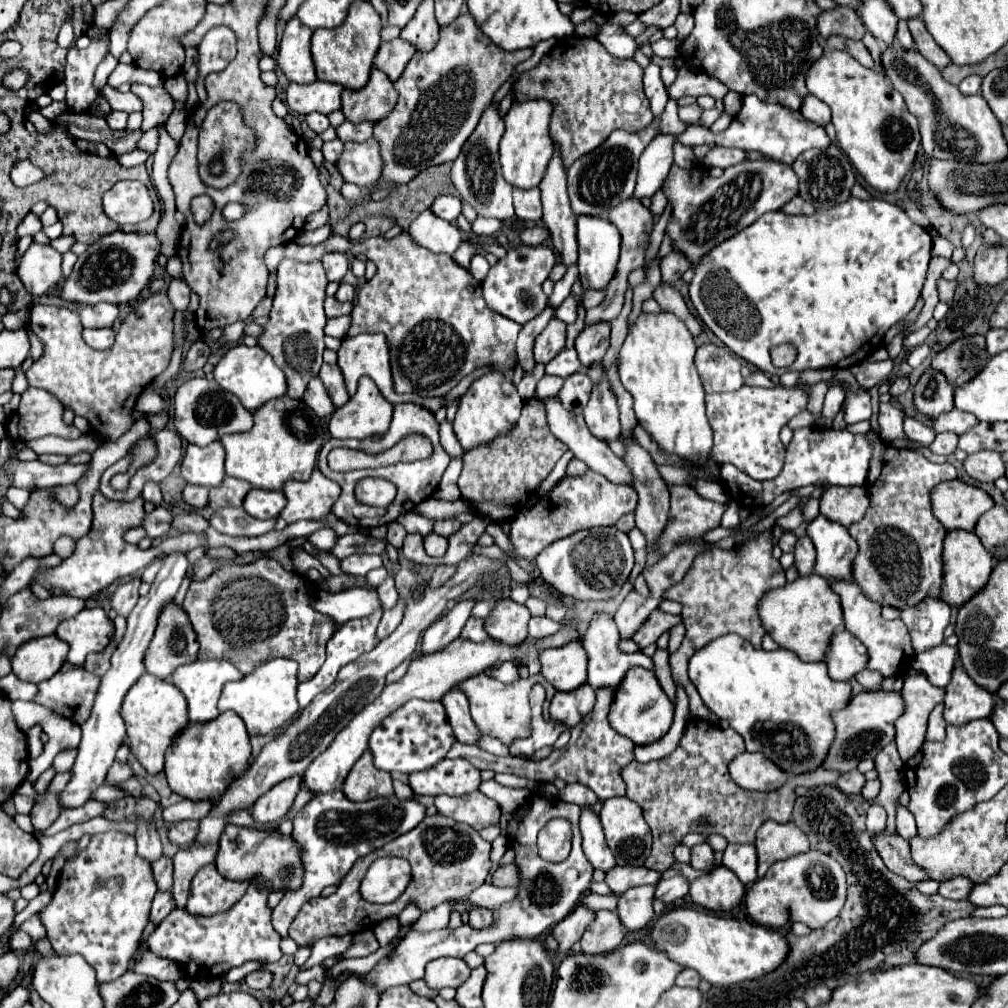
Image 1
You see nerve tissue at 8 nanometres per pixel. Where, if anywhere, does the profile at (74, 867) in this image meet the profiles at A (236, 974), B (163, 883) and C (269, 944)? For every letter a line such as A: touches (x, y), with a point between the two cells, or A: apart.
A: apart
B: touches (153, 876)
C: touches (135, 951)

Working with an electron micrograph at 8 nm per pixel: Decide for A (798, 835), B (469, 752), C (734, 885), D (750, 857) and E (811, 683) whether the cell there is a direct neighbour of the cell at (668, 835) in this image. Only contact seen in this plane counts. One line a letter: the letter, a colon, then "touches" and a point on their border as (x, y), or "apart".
A: touches (764, 822)
B: touches (622, 777)
C: apart
D: touches (742, 842)
E: touches (740, 735)

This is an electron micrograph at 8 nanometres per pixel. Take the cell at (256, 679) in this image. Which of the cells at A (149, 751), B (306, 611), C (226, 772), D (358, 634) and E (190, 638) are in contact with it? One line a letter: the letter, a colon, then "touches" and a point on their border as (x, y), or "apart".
A: apart
B: touches (276, 658)
C: touches (239, 718)
D: touches (296, 697)
E: apart

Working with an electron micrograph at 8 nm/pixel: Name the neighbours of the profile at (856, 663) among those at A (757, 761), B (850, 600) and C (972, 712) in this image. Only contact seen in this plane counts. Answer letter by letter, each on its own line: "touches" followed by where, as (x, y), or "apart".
A: apart
B: touches (861, 642)
C: apart

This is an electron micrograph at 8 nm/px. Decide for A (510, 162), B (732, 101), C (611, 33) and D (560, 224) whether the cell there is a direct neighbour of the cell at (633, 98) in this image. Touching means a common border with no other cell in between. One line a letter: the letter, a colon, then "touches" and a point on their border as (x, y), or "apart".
A: touches (550, 116)
B: apart
C: touches (609, 51)
D: touches (560, 155)

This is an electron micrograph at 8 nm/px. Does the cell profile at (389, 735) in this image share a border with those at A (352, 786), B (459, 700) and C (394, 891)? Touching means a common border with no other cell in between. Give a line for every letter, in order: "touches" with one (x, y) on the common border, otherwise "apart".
A: touches (374, 764)
B: touches (448, 720)
C: apart

